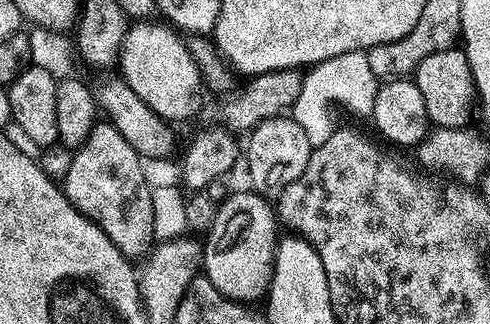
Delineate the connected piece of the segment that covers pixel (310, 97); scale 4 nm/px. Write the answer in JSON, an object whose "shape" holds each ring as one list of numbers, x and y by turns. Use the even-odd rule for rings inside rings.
{"shape":[[364,51,335,54,335,58,327,58,312,65,304,73,304,78,299,98,295,98,293,103,291,115,295,122,299,122,299,126,303,126,303,134,307,134,313,149,323,146,323,142,327,142,327,138,331,138,335,131,333,104,343,104,365,118,372,117,379,78,371,74,371,65,367,63]]}

